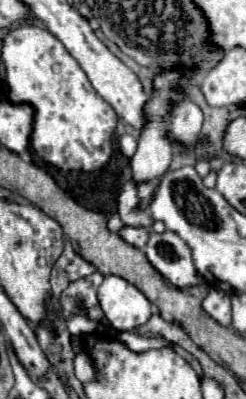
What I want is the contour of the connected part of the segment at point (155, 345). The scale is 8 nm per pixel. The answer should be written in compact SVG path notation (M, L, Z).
M121 332L118 339L124 343L131 351L142 353L150 349L159 349L163 347L172 347L166 339L149 337L145 338L134 332Z

